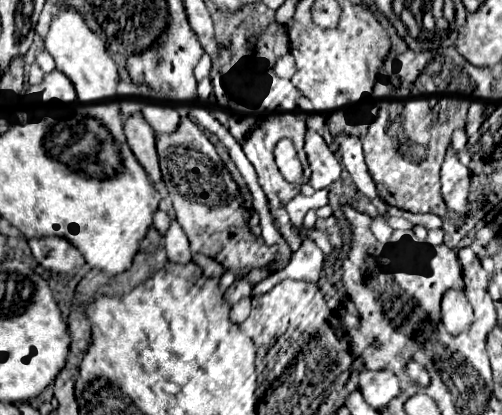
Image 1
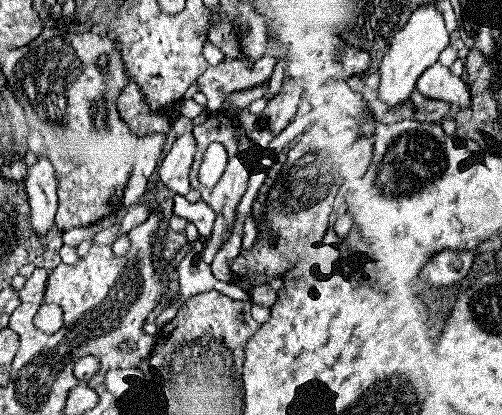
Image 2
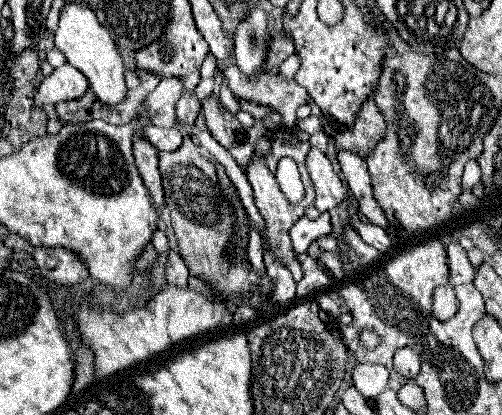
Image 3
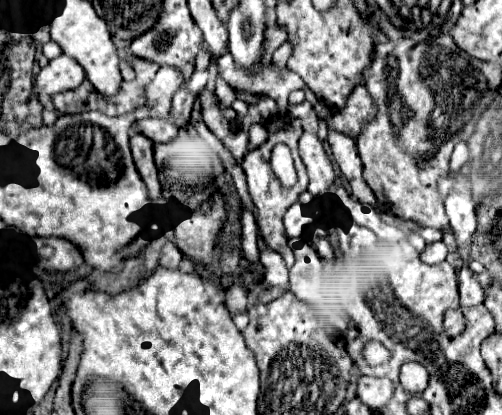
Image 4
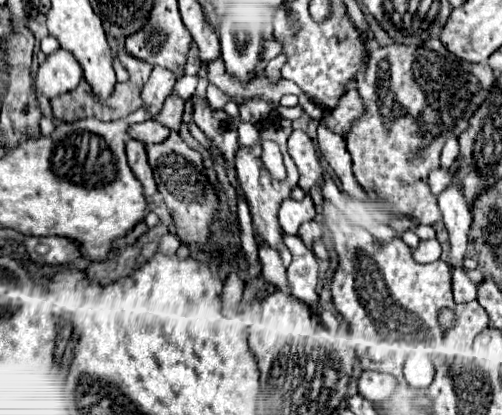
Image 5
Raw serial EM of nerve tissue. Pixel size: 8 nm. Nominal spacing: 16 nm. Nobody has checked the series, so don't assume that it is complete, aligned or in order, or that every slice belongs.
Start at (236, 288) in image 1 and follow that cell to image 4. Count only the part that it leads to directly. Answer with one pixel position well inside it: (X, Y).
(236, 298)

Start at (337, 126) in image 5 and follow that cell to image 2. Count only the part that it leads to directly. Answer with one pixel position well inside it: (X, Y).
(136, 116)

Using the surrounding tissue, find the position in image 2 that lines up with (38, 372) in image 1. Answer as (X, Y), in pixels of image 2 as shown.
(462, 392)

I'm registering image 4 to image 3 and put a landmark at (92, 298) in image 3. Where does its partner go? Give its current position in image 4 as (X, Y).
(85, 284)

